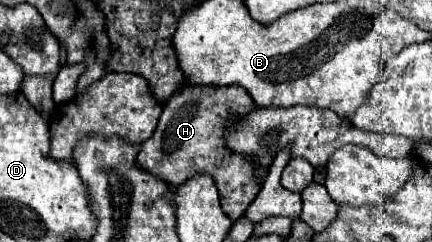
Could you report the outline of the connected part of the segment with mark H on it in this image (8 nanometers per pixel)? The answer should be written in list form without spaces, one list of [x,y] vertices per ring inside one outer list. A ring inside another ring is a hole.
[[[187,85],[181,93],[177,93],[167,105],[163,107],[163,113],[159,117],[155,133],[141,143],[141,151],[135,159],[137,167],[157,175],[161,181],[165,181],[169,187],[179,187],[185,179],[189,179],[195,171],[203,167],[209,175],[215,175],[215,183],[219,189],[219,199],[223,211],[237,221],[243,211],[251,205],[255,195],[259,193],[255,183],[255,167],[243,157],[223,147],[223,127],[227,117],[231,115],[243,115],[257,105],[249,97],[249,93],[243,87],[229,85],[229,87],[201,87],[201,85]]]

